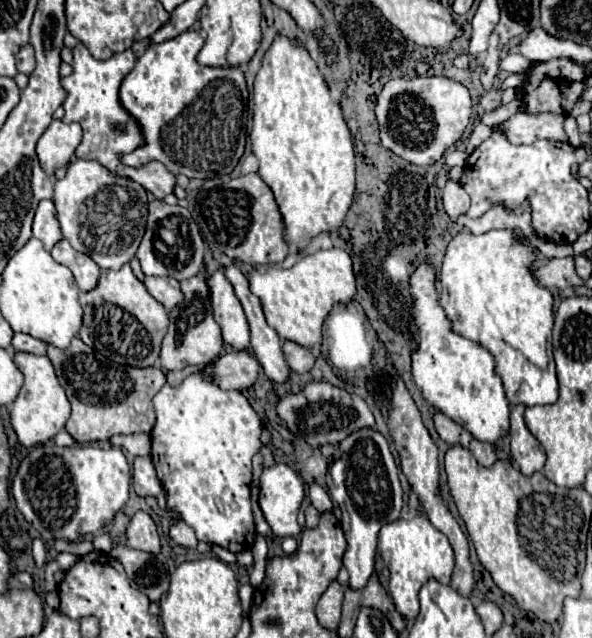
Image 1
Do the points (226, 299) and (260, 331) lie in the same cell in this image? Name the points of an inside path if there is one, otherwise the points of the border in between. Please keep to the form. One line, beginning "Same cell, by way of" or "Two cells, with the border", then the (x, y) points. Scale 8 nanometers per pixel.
Two cells, with the border (222, 269), (224, 276), (232, 284), (234, 292), (244, 309), (250, 329), (250, 347)

